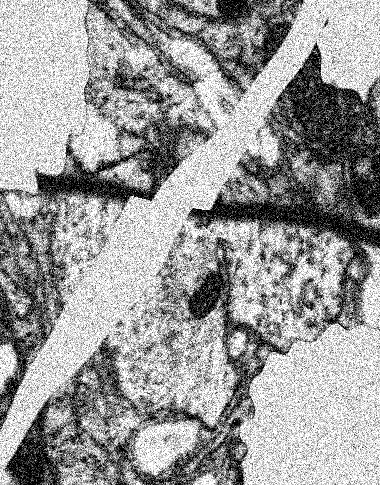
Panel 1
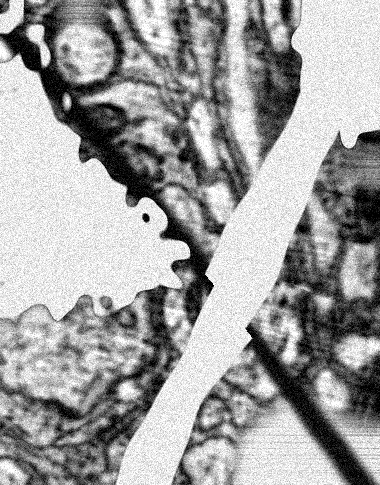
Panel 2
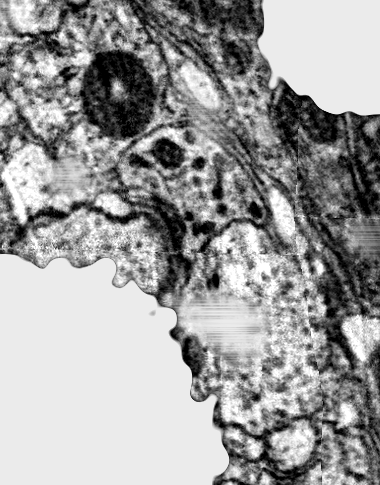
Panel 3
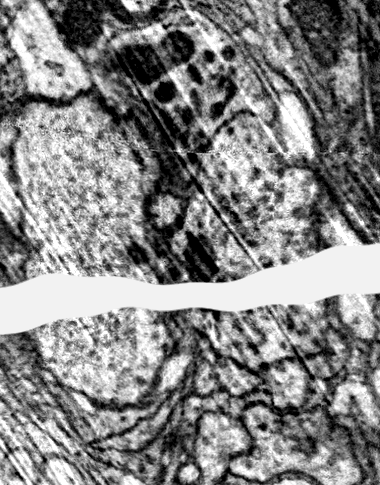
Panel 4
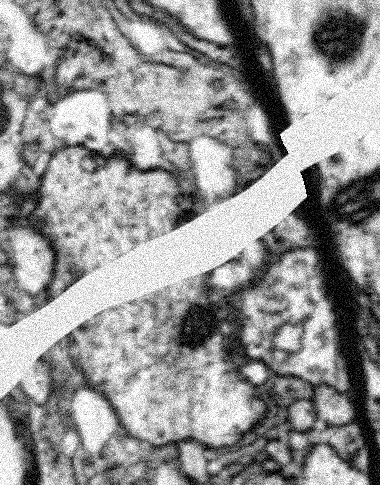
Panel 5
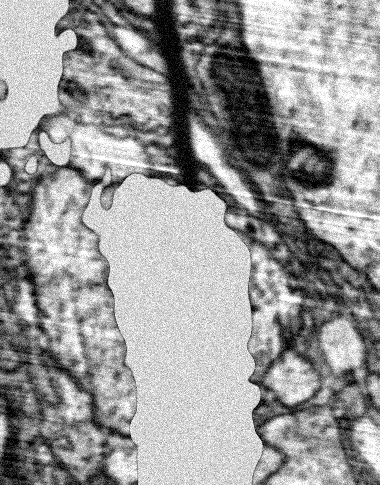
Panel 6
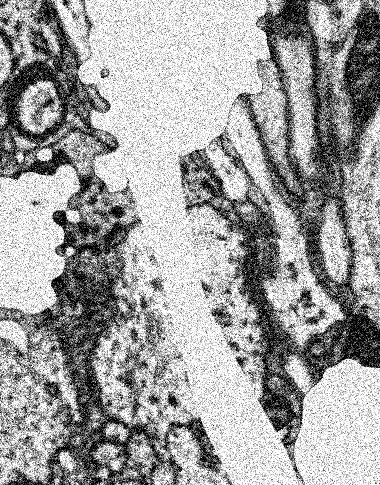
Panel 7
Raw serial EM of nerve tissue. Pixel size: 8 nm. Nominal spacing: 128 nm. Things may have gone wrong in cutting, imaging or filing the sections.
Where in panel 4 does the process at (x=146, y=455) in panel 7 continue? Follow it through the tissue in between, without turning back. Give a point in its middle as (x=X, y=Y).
(x=235, y=379)

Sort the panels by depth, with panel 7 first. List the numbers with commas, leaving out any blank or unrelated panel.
7, 2, 4, 3, 1, 6, 5

